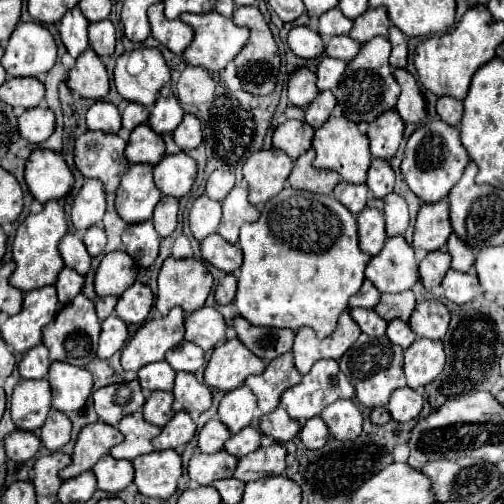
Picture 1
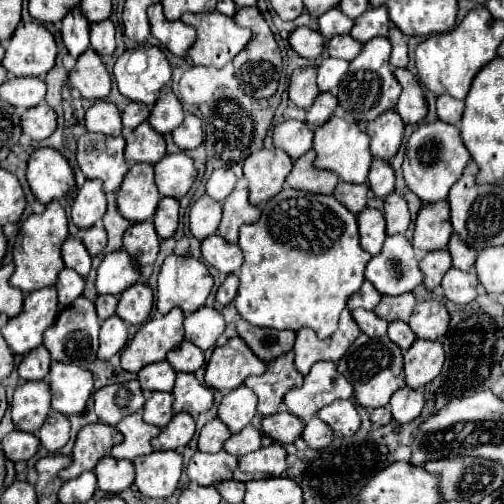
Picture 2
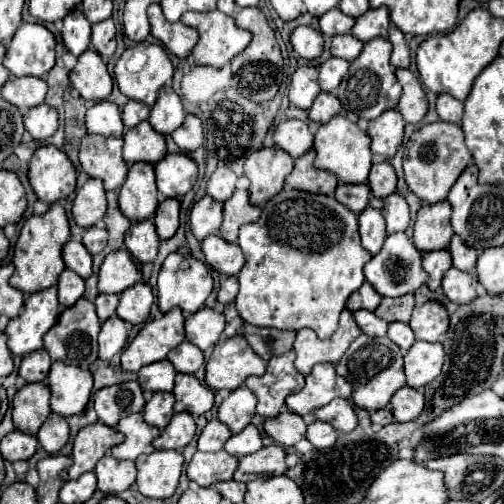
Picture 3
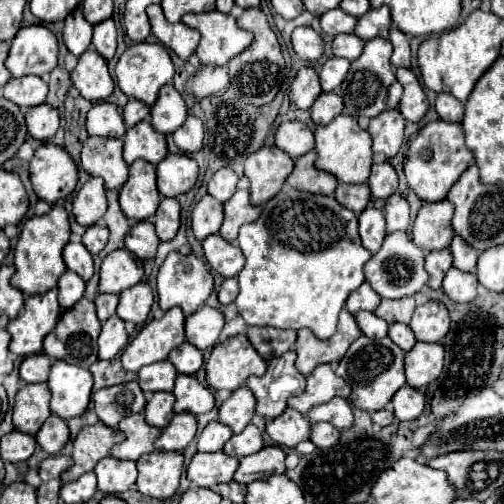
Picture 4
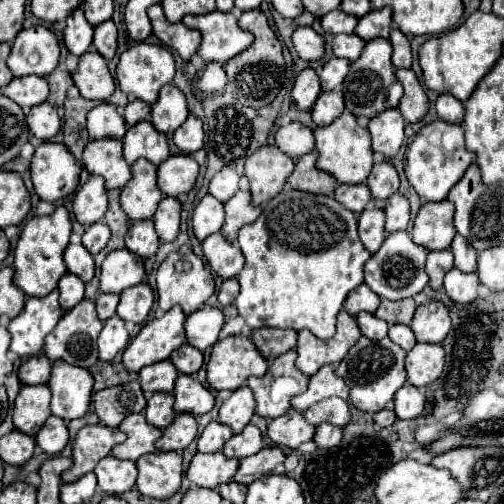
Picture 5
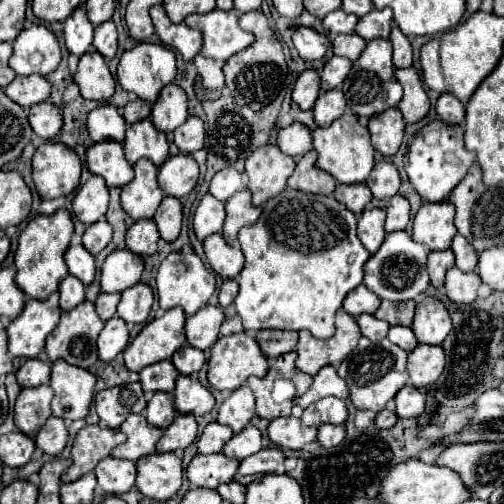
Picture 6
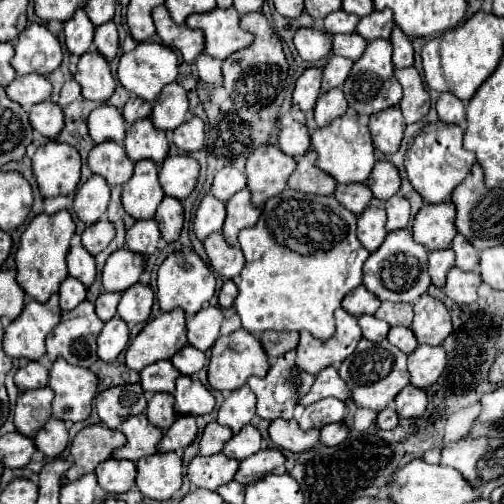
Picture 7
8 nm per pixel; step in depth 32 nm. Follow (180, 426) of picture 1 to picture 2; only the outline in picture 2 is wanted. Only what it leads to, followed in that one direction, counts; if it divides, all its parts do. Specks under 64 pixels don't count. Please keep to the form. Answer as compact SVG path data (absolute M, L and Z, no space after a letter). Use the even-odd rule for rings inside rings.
M180 412L180 414L174 414L174 418L160 432L160 436L156 436L156 440L152 440L152 446L154 446L154 450L184 448L194 438L194 432L196 432L194 418L188 412Z

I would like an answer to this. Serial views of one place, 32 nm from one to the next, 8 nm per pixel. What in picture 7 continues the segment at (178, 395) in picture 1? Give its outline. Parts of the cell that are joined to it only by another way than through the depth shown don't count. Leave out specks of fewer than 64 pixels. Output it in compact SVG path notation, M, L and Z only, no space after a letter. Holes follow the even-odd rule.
M180 376L176 380L176 410L188 416L202 416L214 410L214 396L208 388L200 384L200 380L190 376Z

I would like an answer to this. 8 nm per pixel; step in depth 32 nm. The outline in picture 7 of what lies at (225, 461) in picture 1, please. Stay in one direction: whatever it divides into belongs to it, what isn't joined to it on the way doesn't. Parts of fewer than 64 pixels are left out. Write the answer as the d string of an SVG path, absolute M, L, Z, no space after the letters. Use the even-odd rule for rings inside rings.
M212 454L212 456L194 456L188 464L188 480L204 490L218 490L222 484L228 484L238 470L238 460L228 456Z

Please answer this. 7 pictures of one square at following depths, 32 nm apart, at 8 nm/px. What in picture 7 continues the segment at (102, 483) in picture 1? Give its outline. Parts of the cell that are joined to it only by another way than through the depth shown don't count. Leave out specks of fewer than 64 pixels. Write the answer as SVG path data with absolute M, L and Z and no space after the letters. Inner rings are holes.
M108 458L100 468L96 468L98 484L108 494L124 494L132 488L136 480L136 464L128 460Z

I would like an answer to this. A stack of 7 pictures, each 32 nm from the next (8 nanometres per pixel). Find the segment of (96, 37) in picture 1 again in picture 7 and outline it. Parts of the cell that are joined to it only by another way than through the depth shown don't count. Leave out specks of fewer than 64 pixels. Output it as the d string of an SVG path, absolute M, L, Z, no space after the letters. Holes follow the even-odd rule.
M106 22L102 26L96 28L94 34L94 48L104 54L106 60L114 60L116 52L118 52L118 32L114 22Z

